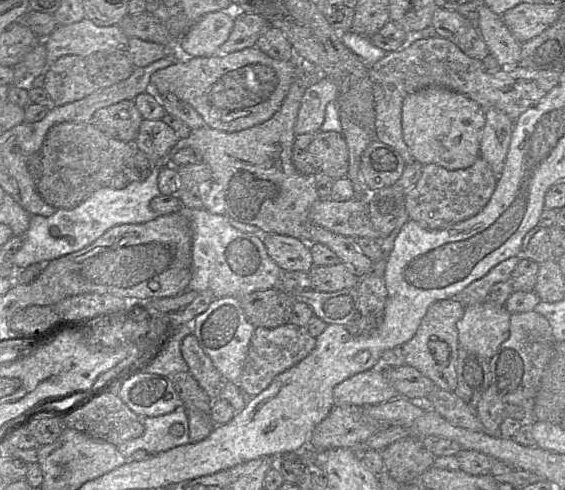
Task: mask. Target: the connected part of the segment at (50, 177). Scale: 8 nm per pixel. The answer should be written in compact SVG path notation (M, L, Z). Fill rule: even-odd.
M64 122L47 132L41 147L42 175L36 182L41 198L56 209L72 209L97 190L109 187L126 162L140 150L134 142L110 137L91 123Z

